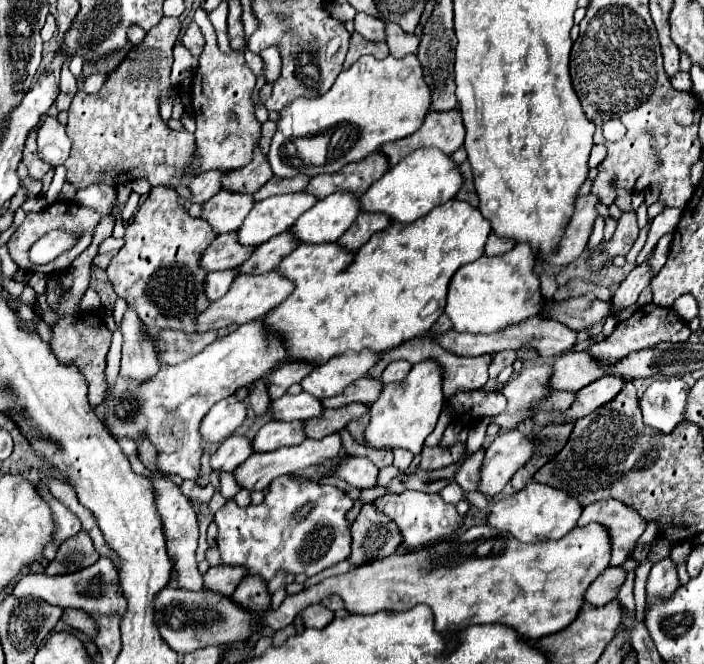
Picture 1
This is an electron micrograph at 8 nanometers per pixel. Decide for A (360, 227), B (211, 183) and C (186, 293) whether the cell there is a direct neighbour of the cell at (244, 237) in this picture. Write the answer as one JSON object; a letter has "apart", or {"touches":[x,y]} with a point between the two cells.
{"A":"apart","B":"apart","C":"apart"}

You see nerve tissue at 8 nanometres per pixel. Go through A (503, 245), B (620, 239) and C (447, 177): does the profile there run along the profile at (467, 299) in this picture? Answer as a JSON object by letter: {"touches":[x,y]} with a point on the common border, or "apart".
{"A":{"touches":[499,254]},"B":"apart","C":"apart"}

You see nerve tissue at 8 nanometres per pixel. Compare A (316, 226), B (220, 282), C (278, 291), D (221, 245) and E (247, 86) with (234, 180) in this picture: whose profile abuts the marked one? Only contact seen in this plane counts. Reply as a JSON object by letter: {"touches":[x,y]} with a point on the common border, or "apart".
{"A":"apart","B":"apart","C":"apart","D":"apart","E":{"touches":[246,164]}}

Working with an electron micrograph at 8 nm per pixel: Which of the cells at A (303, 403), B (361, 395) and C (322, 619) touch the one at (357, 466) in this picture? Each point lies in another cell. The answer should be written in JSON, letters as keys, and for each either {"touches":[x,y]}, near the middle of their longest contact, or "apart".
{"A":"apart","B":"apart","C":"apart"}

